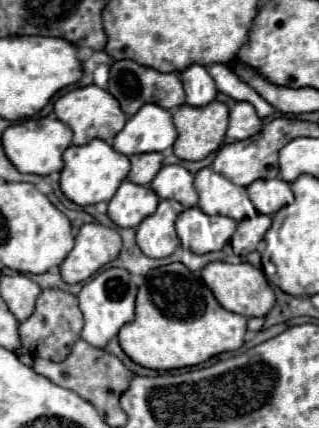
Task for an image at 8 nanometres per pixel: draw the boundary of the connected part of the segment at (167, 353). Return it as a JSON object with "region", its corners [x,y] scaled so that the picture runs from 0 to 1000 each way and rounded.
{"region":[[[533,614],[458,643],[426,694],[426,741],[376,769],[370,792],[420,848],[483,867],[533,867],[608,857],[683,825],[752,815],[765,778],[771,741],[708,727],[621,638],[589,633],[571,614]]]}

